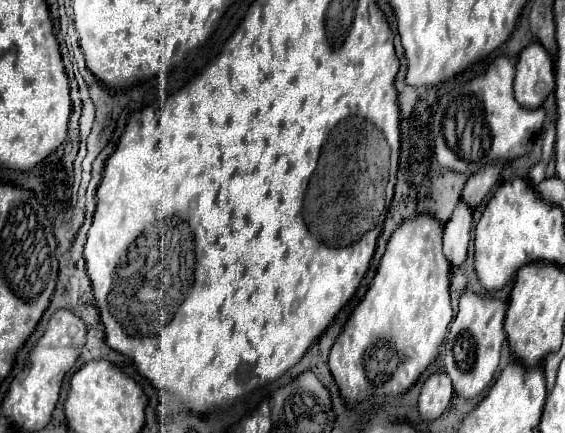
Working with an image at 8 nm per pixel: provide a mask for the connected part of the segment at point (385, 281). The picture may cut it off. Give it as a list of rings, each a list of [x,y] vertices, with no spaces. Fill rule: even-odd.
[[[417,214],[407,220],[391,234],[387,250],[379,262],[373,282],[365,296],[355,306],[341,334],[337,336],[329,352],[329,368],[341,390],[341,396],[355,404],[369,398],[371,394],[403,394],[409,390],[421,372],[437,358],[439,346],[453,320],[451,296],[449,296],[449,272],[451,264],[441,252],[443,224],[433,214]]]

